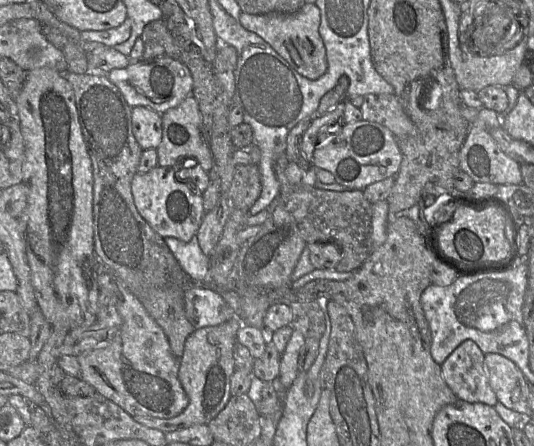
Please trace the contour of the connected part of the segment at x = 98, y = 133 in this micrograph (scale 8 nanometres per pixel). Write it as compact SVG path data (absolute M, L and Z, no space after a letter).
M60 72L66 78L66 80L72 86L74 92L74 99L76 104L76 109L79 117L80 126L82 128L88 154L92 163L92 172L93 172L93 242L94 242L94 253L96 258L99 261L99 265L102 265L103 268L108 269L117 280L119 280L127 289L129 289L142 303L149 315L157 322L157 324L163 329L172 352L179 359L183 355L185 341L187 337L196 330L192 322L186 315L185 303L184 303L184 293L185 290L190 287L188 283L194 282L181 268L180 264L166 245L164 238L159 236L150 225L141 217L138 213L136 206L134 204L132 191L131 191L131 182L135 174L138 173L137 168L142 154L142 148L137 143L131 128L131 110L127 102L125 101L123 95L117 86L115 86L107 77L100 74L84 73L76 74L71 72Z

